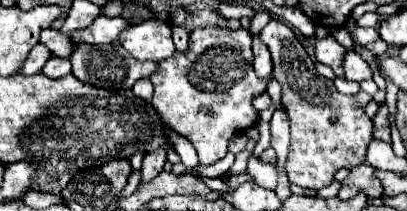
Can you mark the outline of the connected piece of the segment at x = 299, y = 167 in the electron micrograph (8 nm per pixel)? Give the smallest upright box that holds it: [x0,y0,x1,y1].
[261,18,373,188]

